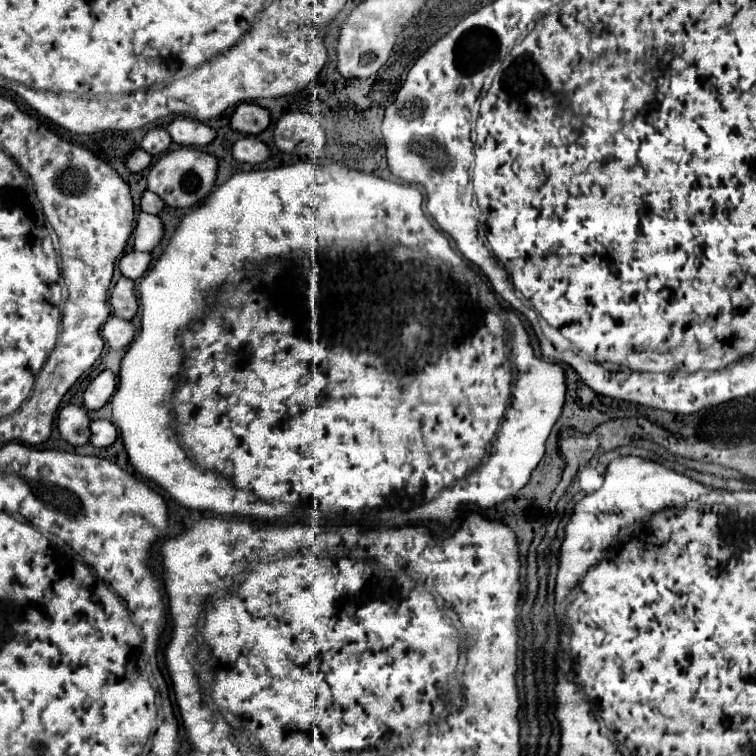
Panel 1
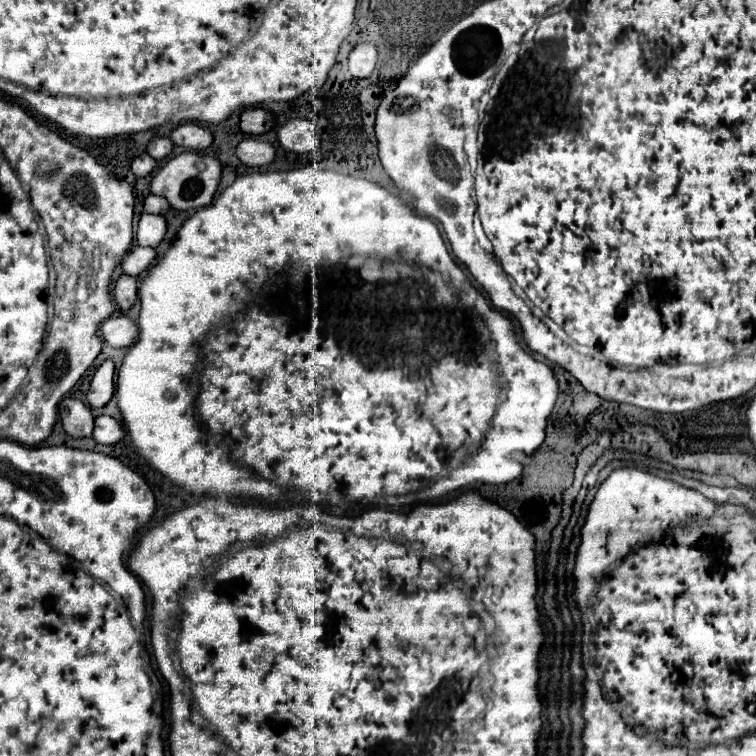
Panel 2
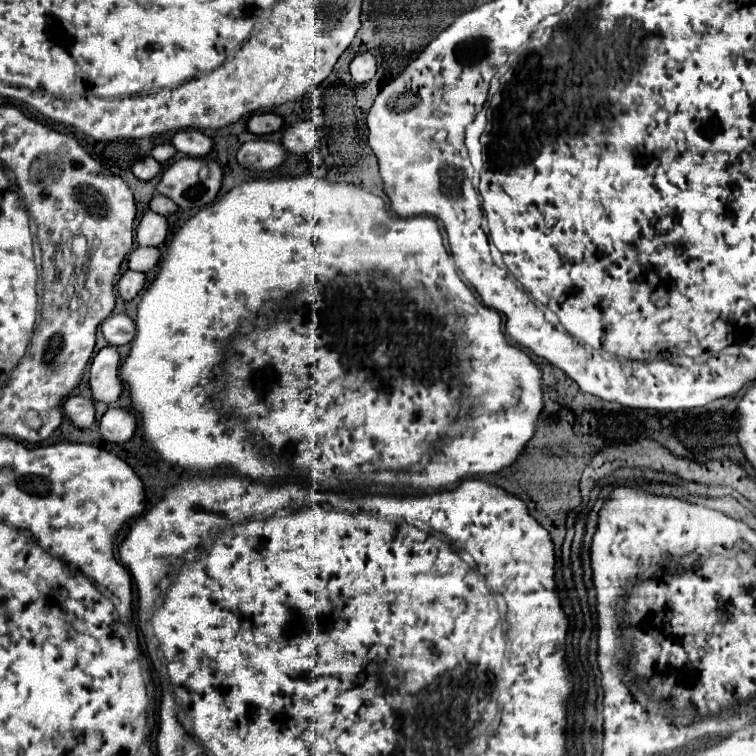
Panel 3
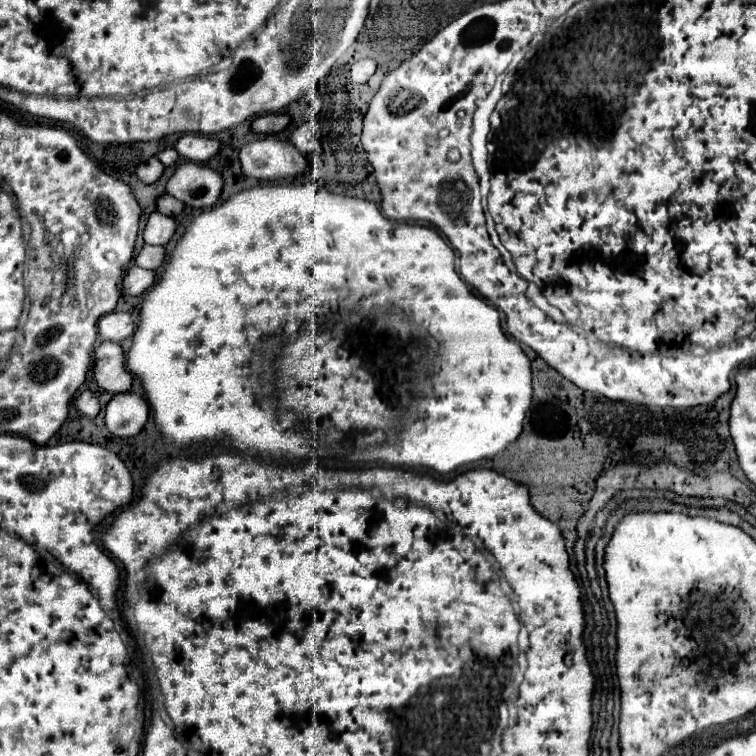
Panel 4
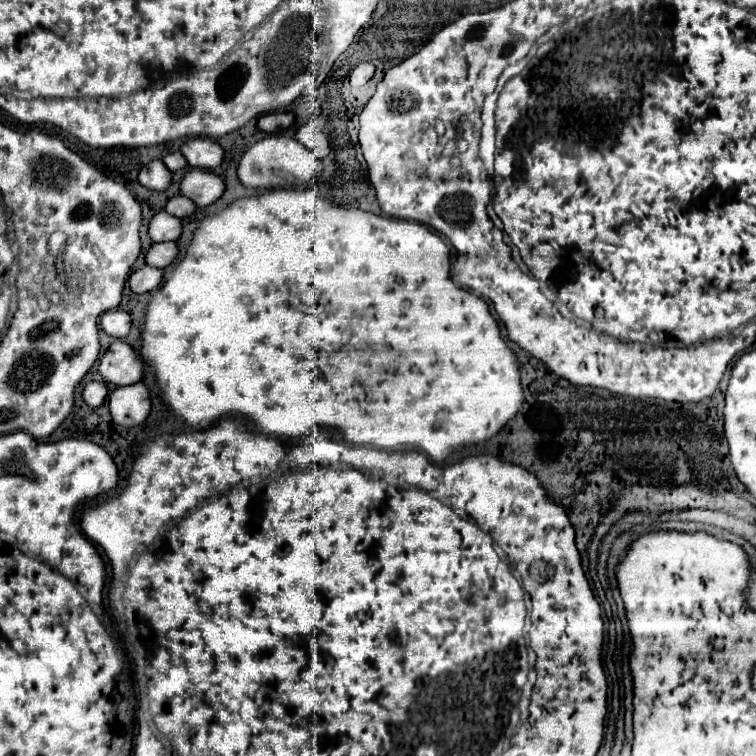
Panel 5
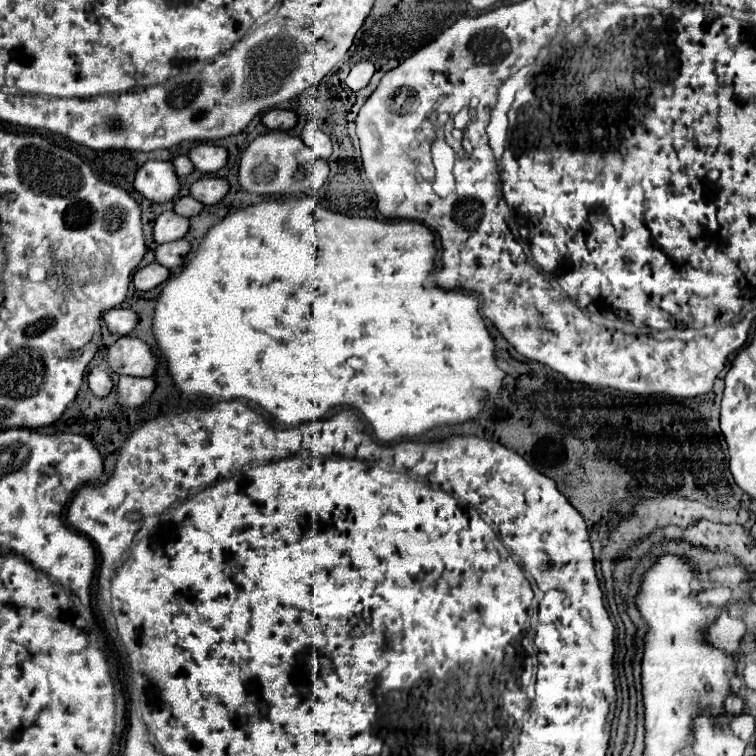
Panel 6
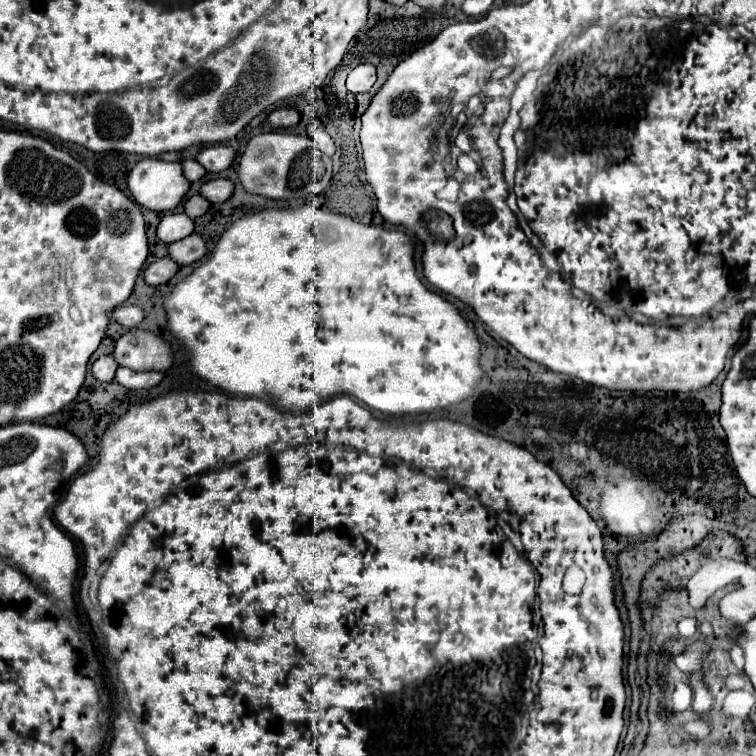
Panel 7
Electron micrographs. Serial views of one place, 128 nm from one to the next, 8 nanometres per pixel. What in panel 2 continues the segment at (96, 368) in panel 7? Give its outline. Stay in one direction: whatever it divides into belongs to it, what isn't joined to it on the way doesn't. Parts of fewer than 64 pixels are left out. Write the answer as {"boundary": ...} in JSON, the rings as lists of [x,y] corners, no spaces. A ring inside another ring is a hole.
{"boundary":[[[64,398],[60,402],[60,420],[68,436],[88,438],[94,430],[94,416],[86,404],[76,398]]]}

